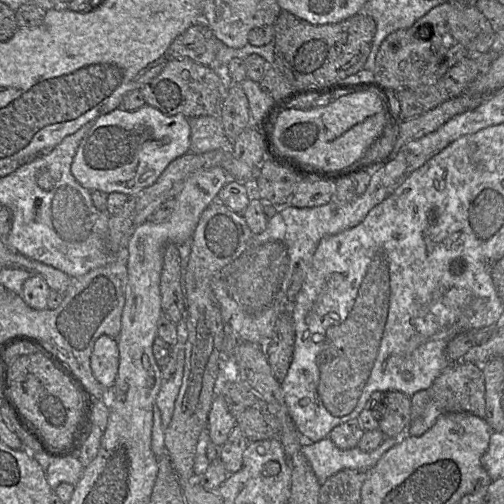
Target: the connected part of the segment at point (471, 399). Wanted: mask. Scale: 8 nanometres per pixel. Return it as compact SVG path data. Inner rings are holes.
M464 361L452 363L426 391L429 392L429 402L423 413L411 421L407 429L410 436L422 436L441 415L447 413L469 413L485 419L485 380L481 364Z

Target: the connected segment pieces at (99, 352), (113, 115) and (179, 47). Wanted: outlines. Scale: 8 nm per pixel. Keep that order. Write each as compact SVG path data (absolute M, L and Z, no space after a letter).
M101 335L95 342L91 355L91 369L95 378L110 389L119 369L119 348L116 339Z
M147 104L135 111L117 108L99 117L81 139L71 173L89 191L132 196L152 185L176 158L189 152L190 126L181 115L164 115Z
M197 22L177 36L167 50L168 58L189 58L204 66L213 65L218 41L210 28Z

